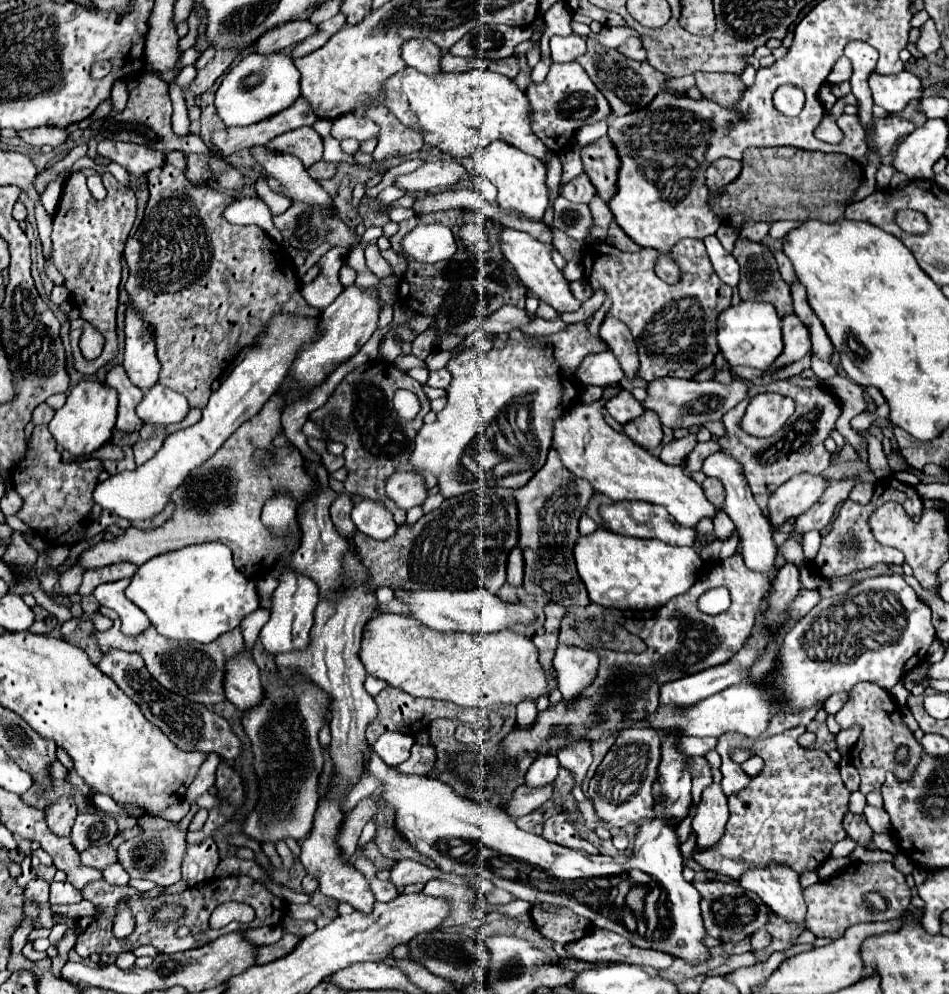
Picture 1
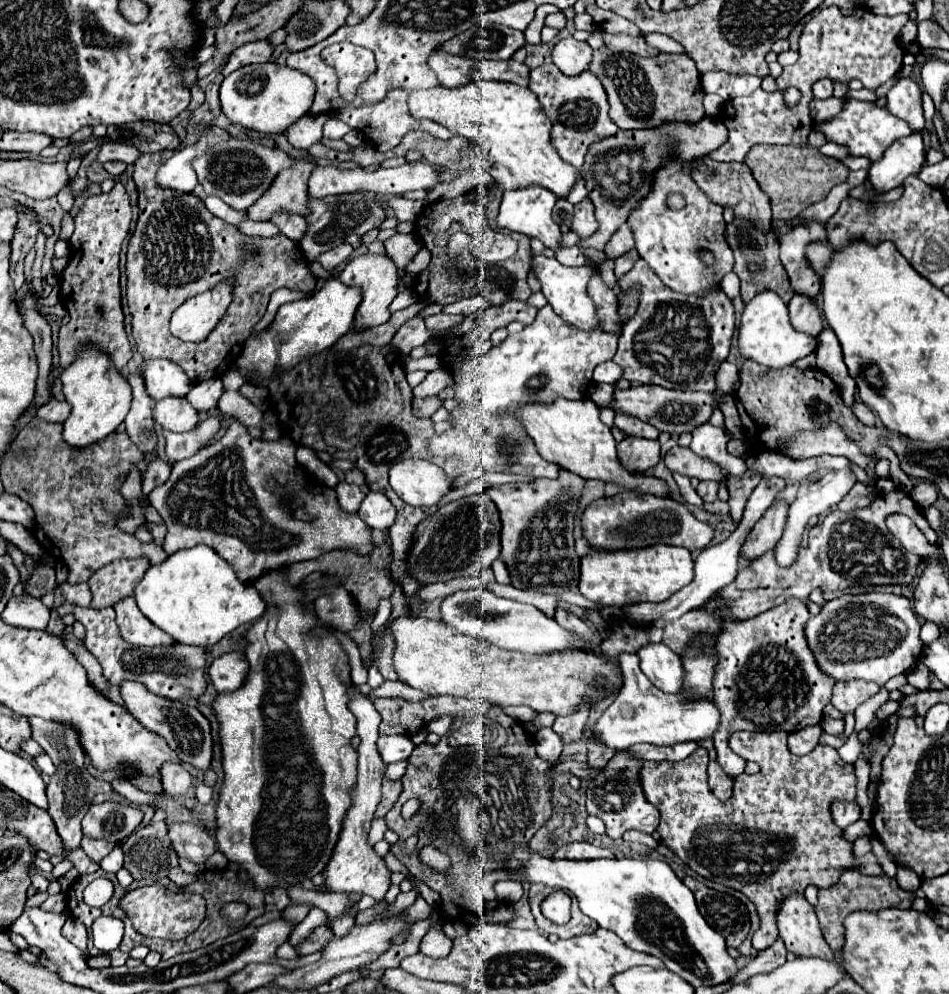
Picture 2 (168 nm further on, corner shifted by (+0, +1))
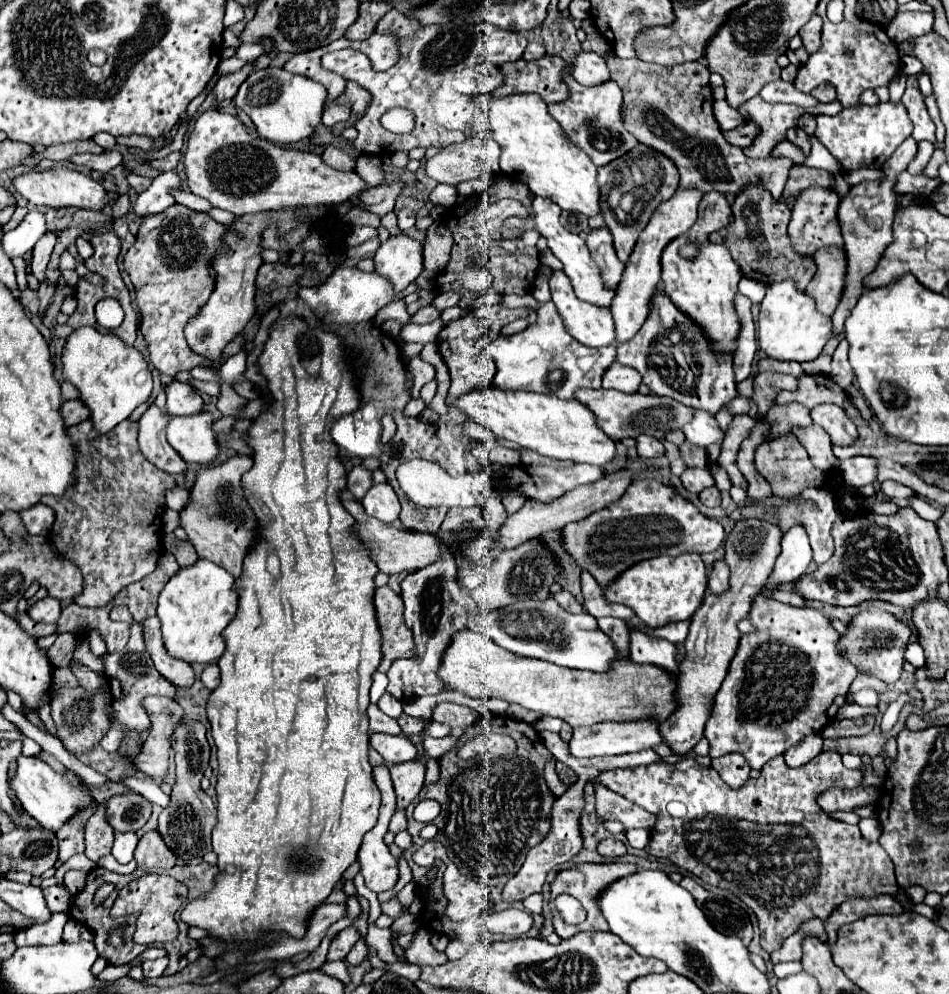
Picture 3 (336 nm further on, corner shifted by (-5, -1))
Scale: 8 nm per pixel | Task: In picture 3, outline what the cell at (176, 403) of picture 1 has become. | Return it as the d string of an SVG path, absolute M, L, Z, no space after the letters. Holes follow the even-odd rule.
M203 411L191 417L171 417L167 441L187 463L209 467L219 457L219 445L211 429L211 413Z

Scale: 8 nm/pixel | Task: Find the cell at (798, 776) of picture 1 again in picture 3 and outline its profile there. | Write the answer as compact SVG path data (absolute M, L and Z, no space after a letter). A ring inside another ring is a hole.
M827 751L827 753L819 753L815 759L811 759L807 765L803 767L797 767L797 769L791 769L785 765L783 757L775 757L771 761L767 761L761 769L761 775L757 779L749 779L747 785L739 787L739 789L731 789L721 777L719 773L713 773L713 767L705 767L701 769L701 765L689 757L689 759L681 759L673 765L669 763L655 763L655 765L643 765L643 767L635 767L635 769L615 769L615 771L603 771L597 779L593 779L593 783L603 783L605 787L609 787L611 791L619 793L621 797L625 797L627 801L635 803L635 805L641 805L643 809L647 809L649 813L653 813L657 817L657 823L653 825L651 829L651 841L647 845L647 853L657 857L657 859L667 859L671 863L675 863L679 869L685 869L689 873L693 873L695 877L699 877L701 881L705 881L707 885L715 885L715 887L721 887L721 889L729 889L733 891L739 899L743 899L743 903L747 903L751 907L751 911L757 915L757 921L759 921L759 929L761 929L761 947L767 951L767 953L773 953L781 947L781 943L793 935L793 931L797 931L805 921L813 919L813 917L819 917L819 919L827 919L833 909L837 909L841 903L853 899L853 897L879 897L879 895L891 895L897 899L897 891L899 891L899 885L895 881L895 873L893 873L893 861L889 859L889 855L885 853L885 849L879 845L879 843L871 843L867 839L863 839L861 831L857 825L847 825L843 821L835 821L831 819L823 809L819 809L817 805L817 793L825 791L825 789L831 789L831 787L859 787L863 781L863 771L851 771L847 767L843 767L841 763L841 755L835 753L835 751Z

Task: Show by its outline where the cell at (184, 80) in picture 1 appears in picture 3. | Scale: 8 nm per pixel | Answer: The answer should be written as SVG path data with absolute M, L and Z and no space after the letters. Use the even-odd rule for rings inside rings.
M255 43L255 45L241 45L241 47L237 49L237 57L245 59L245 61L255 61L255 59L261 57L263 53L265 53L265 47L259 45L259 43Z

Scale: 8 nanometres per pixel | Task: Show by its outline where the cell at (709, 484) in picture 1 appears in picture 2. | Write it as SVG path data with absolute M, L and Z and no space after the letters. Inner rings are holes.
M700 481L696 491L704 499L704 503L714 503L718 499L718 485L718 481Z

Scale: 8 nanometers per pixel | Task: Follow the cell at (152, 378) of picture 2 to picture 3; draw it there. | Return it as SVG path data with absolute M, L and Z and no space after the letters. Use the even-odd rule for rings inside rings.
M173 381L167 385L167 411L171 415L191 415L203 411L201 395L189 385Z

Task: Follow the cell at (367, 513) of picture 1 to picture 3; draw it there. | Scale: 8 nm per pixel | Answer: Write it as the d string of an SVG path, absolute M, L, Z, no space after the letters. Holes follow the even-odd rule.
M387 483L373 485L367 491L367 495L363 497L361 503L363 503L367 515L377 517L377 519L381 519L385 523L393 523L399 517L399 511L401 511L397 495L395 495L393 487L387 485Z

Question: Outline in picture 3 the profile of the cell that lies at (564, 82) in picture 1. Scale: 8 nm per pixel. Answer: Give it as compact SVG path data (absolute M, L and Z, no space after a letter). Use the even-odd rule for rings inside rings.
M565 75L565 81L571 87L571 97L563 103L549 105L549 113L559 121L559 125L569 135L569 139L577 147L581 147L597 167L603 167L623 157L625 153L635 149L635 145L639 145L639 141L631 133L627 133L627 129L623 127L623 119L621 119L623 93L619 85L615 85L613 81L607 81L597 87L583 87L569 75Z

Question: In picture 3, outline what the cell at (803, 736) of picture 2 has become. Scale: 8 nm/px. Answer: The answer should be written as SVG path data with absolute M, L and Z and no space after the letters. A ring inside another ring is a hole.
M807 735L803 741L799 741L797 745L793 745L791 749L787 749L787 753L783 753L783 759L789 767L801 767L805 763L809 763L815 755L821 753L821 745L823 745L823 739L821 735Z

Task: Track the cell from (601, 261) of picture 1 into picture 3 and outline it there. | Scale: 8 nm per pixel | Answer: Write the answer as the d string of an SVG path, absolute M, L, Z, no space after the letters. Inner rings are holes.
M661 289L657 291L653 311L637 335L617 345L617 361L637 369L651 393L671 397L711 415L717 415L717 411L737 395L733 357L713 353L711 343L703 337L701 329L689 317L685 317Z

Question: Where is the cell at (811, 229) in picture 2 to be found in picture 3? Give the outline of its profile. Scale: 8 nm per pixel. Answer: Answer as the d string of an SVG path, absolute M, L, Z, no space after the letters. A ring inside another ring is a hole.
M813 185L813 187L803 189L803 193L799 193L799 197L793 203L793 217L789 223L789 239L795 251L803 255L815 255L819 247L843 245L841 229L837 223L837 207L839 207L839 195L831 189Z

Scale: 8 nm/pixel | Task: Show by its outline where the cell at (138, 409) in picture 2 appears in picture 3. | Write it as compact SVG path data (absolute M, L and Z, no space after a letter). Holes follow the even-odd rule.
M151 405L139 419L139 445L147 461L155 463L161 471L171 475L185 475L187 463L175 453L175 449L165 439L169 417L157 407Z

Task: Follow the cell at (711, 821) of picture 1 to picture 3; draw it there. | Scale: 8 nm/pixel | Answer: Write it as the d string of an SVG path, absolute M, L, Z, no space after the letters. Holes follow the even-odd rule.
M731 753L731 755L723 755L719 759L711 761L713 769L721 775L721 779L731 785L733 789L741 787L747 779L749 779L749 771L751 767L747 765L745 757L739 753Z

